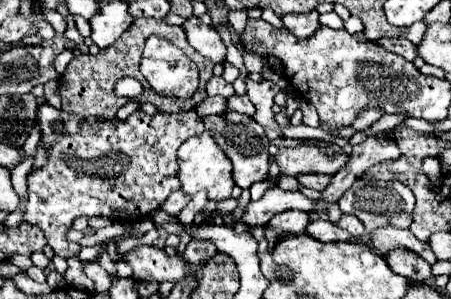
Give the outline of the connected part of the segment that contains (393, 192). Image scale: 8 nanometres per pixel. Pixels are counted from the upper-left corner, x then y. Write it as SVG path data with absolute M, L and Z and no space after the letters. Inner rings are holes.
M358 179L338 201L342 213L356 215L368 233L374 233L376 229L388 225L408 229L412 223L412 213L402 211L402 203L414 203L414 195L406 185L402 185L400 181L366 181L366 179Z

